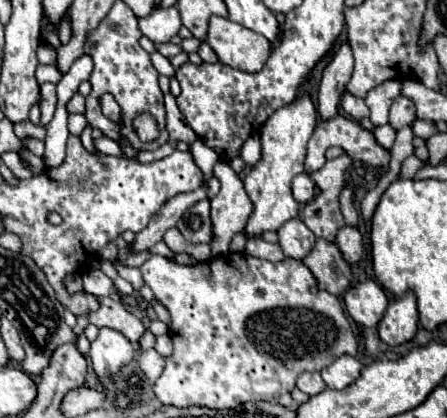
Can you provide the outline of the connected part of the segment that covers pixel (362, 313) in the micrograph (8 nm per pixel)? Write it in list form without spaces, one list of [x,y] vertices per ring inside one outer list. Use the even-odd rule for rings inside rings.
[[[365,280],[351,286],[343,294],[343,302],[353,322],[363,328],[377,326],[389,304],[383,288],[373,280]]]

